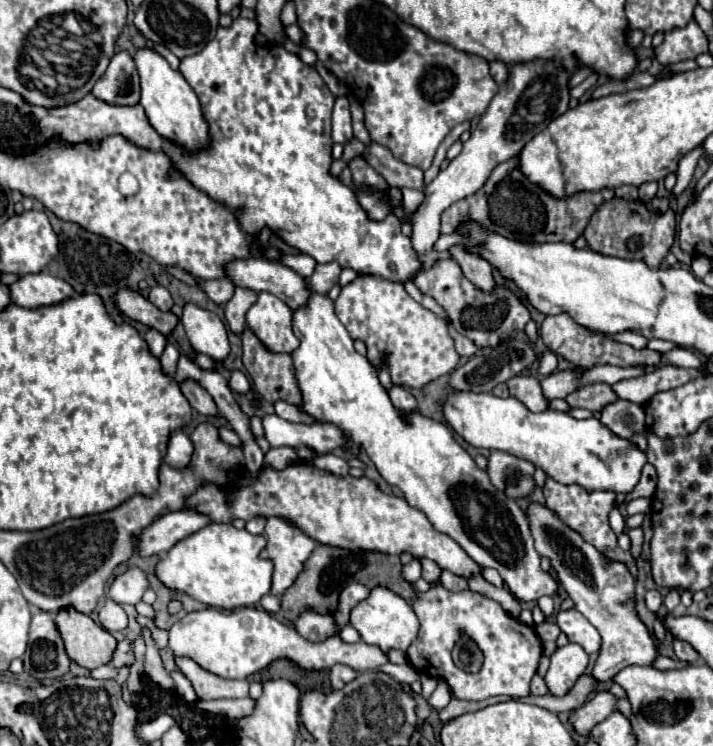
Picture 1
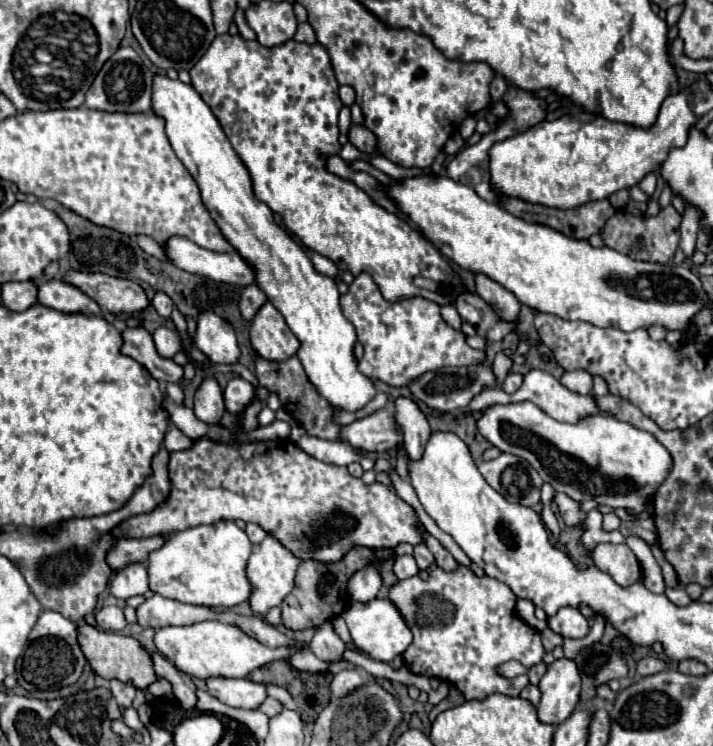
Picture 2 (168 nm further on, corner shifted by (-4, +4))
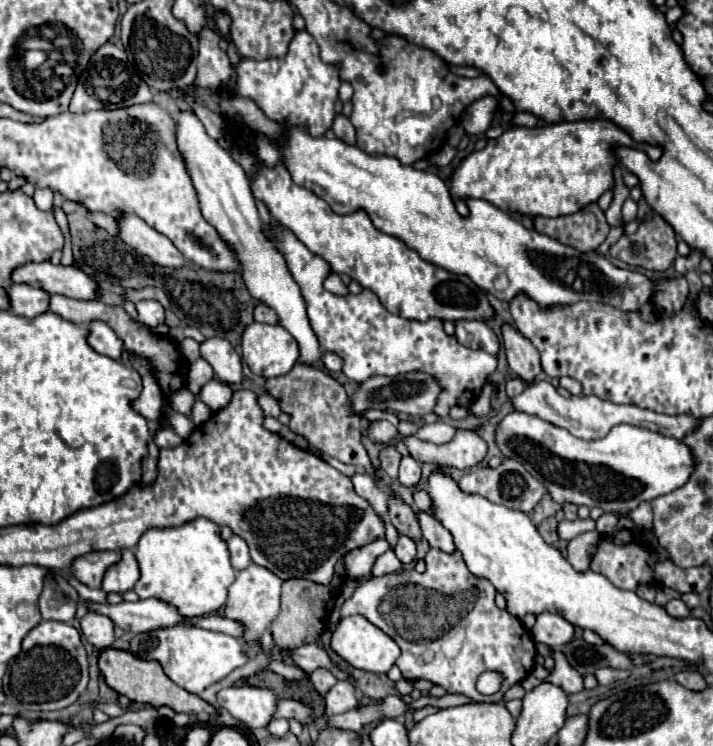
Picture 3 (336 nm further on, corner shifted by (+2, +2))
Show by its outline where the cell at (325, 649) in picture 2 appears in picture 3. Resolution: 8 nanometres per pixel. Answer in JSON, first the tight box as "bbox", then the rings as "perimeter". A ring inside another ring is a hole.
{"bbox":[309,669,339,695],"perimeter":[[[325,669],[313,671],[313,673],[309,675],[309,679],[311,679],[311,683],[315,685],[315,689],[317,689],[321,695],[325,695],[325,693],[339,681],[331,671],[325,671]]]}

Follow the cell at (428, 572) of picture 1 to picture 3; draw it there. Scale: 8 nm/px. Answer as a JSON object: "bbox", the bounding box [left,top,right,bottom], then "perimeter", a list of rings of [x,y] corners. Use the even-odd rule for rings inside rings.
{"bbox":[395,535,417,565],"perimeter":[[[399,535],[399,543],[395,547],[395,555],[399,557],[401,563],[409,565],[415,561],[415,555],[417,555],[417,549],[415,549],[415,541],[411,541],[409,537],[405,535]]]}

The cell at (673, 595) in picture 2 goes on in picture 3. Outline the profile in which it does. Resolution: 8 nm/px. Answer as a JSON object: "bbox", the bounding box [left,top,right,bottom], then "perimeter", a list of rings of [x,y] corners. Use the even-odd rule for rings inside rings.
{"bbox":[665,599,689,617],"perimeter":[[[671,599],[667,605],[665,605],[667,613],[673,615],[673,617],[687,617],[689,615],[689,609],[687,605],[681,601],[681,599]]]}

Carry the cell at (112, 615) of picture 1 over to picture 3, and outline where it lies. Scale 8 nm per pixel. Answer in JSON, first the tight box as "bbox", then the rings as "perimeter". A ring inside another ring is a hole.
{"bbox":[81,613,115,649],"perimeter":[[[87,613],[83,619],[81,619],[81,631],[83,631],[83,637],[95,647],[95,649],[103,649],[103,647],[109,647],[115,639],[115,633],[113,633],[113,621],[107,617],[107,615],[101,615],[101,613]]]}

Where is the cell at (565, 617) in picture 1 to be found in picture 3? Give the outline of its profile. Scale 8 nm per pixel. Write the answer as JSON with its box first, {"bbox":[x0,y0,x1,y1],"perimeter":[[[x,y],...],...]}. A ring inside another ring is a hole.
{"bbox":[531,613,573,645],"perimeter":[[[541,613],[537,617],[535,627],[531,629],[531,635],[537,643],[565,645],[573,639],[573,625],[567,619],[563,619],[561,615]]]}

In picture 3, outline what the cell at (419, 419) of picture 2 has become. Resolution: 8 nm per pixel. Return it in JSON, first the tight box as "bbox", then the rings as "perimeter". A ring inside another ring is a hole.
{"bbox":[399,455,421,487],"perimeter":[[[403,455],[399,467],[399,483],[405,487],[415,487],[421,479],[421,465],[413,455]]]}

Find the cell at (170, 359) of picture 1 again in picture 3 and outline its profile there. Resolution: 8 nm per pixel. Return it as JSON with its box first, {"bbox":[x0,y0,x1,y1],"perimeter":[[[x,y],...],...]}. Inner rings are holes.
{"bbox":[171,389,191,415],"perimeter":[[[179,389],[179,391],[175,391],[175,393],[171,393],[171,407],[175,409],[175,411],[179,411],[179,413],[183,413],[183,415],[189,415],[191,413],[191,395],[189,395],[189,391],[187,389]]]}

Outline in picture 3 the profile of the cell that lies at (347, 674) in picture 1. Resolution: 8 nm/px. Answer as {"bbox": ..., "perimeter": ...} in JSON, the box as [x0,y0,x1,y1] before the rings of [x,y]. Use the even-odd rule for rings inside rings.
{"bbox":[325,681,357,715],"perimeter":[[[337,681],[325,695],[325,703],[327,703],[327,715],[337,715],[337,713],[345,713],[357,707],[357,695],[355,695],[355,685],[351,681]]]}

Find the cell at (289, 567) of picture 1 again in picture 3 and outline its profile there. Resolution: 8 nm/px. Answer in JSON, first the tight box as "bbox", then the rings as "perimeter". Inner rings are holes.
{"bbox":[225,563,283,657],"perimeter":[[[251,563],[249,567],[245,567],[245,571],[237,571],[237,579],[229,587],[229,599],[227,599],[227,607],[225,607],[225,617],[237,619],[247,627],[243,645],[245,645],[249,657],[253,657],[259,651],[257,639],[261,639],[263,631],[271,625],[271,621],[279,613],[281,583],[283,581],[277,575],[273,575],[267,567],[257,567],[257,563]]]}

